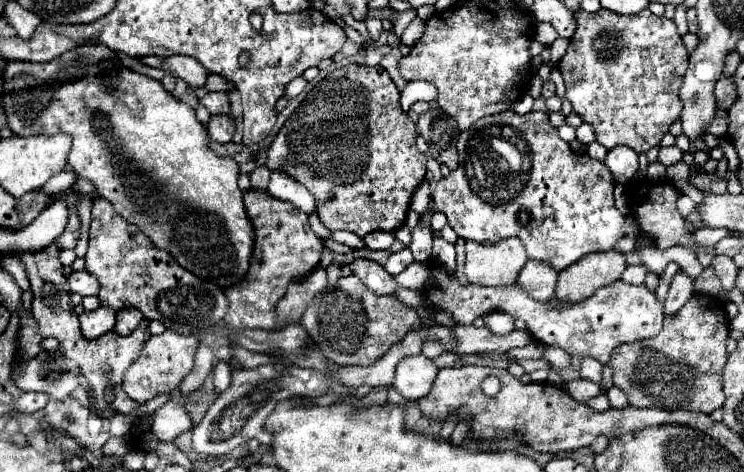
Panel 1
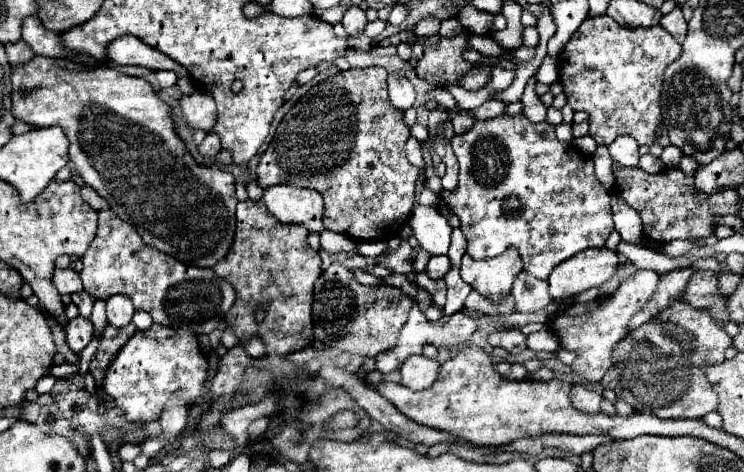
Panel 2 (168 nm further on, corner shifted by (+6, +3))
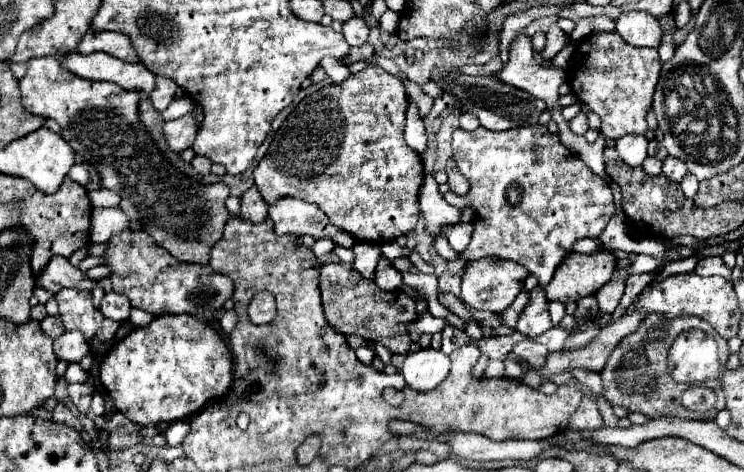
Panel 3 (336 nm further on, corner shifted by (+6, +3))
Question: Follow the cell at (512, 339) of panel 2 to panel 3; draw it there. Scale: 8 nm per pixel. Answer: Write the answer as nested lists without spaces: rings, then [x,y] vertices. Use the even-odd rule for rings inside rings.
[[[524,338],[520,344],[514,346],[514,352],[518,358],[524,358],[528,360],[534,368],[542,368],[546,364],[546,358],[548,358],[548,348],[540,342],[534,342],[530,338]]]

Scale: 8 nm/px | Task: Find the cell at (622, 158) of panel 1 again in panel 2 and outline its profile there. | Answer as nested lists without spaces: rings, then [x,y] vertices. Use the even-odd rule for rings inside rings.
[[[618,136],[610,146],[608,146],[610,158],[622,166],[638,166],[638,144],[630,136]]]

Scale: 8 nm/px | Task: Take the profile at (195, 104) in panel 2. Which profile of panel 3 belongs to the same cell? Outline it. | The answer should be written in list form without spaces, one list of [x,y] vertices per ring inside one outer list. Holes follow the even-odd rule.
[[[186,114],[178,120],[164,122],[164,126],[162,126],[162,134],[168,142],[168,148],[176,154],[182,154],[186,148],[190,148],[194,144],[196,132],[198,132],[198,128],[196,128],[192,114]]]

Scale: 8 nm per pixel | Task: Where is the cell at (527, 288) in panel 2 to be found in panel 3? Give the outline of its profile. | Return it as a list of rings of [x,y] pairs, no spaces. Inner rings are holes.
[[[536,286],[532,290],[530,304],[526,306],[526,310],[522,312],[522,316],[516,324],[516,330],[520,334],[532,338],[532,336],[544,334],[550,328],[552,328],[552,324],[550,324],[550,314],[548,314],[548,300],[544,296],[544,290]]]

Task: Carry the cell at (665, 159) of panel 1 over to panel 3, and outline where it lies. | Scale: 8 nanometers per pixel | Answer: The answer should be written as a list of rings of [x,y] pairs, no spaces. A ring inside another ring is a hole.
[[[668,156],[668,158],[664,160],[662,174],[666,174],[666,178],[670,178],[670,180],[674,180],[674,182],[680,184],[682,178],[686,176],[686,172],[688,172],[688,168],[686,168],[686,164],[682,164],[682,160],[672,158],[672,156]]]

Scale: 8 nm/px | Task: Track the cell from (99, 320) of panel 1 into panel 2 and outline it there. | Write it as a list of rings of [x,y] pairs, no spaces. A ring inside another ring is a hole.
[[[78,316],[78,318],[70,320],[68,326],[66,326],[66,344],[76,354],[80,354],[86,348],[86,344],[90,342],[92,334],[94,334],[94,324],[90,320]]]

